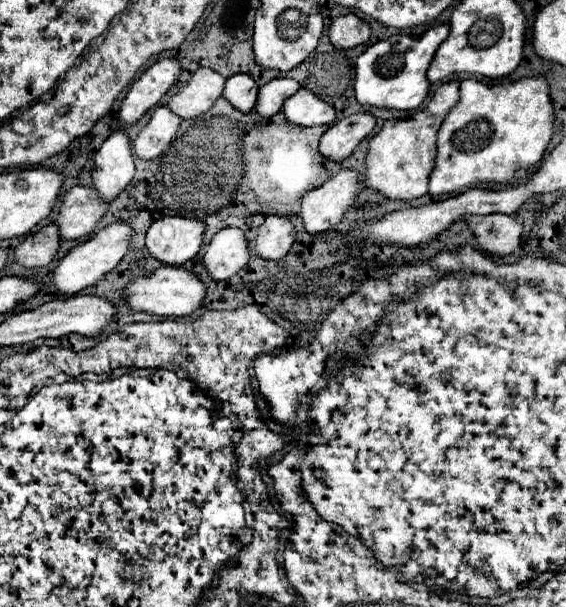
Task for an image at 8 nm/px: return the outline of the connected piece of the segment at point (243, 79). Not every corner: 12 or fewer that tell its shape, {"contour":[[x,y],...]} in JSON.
{"contour":[[233,74],[223,96],[241,112],[255,106],[259,86]]}

